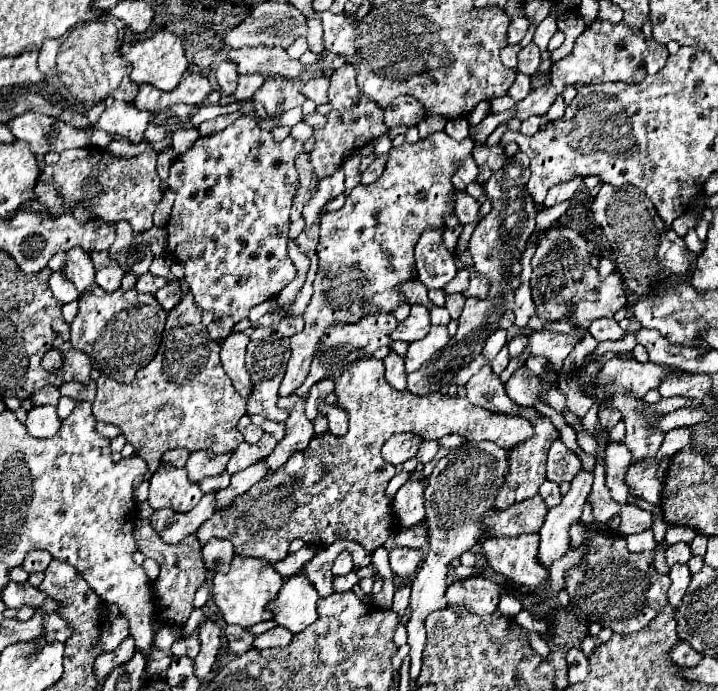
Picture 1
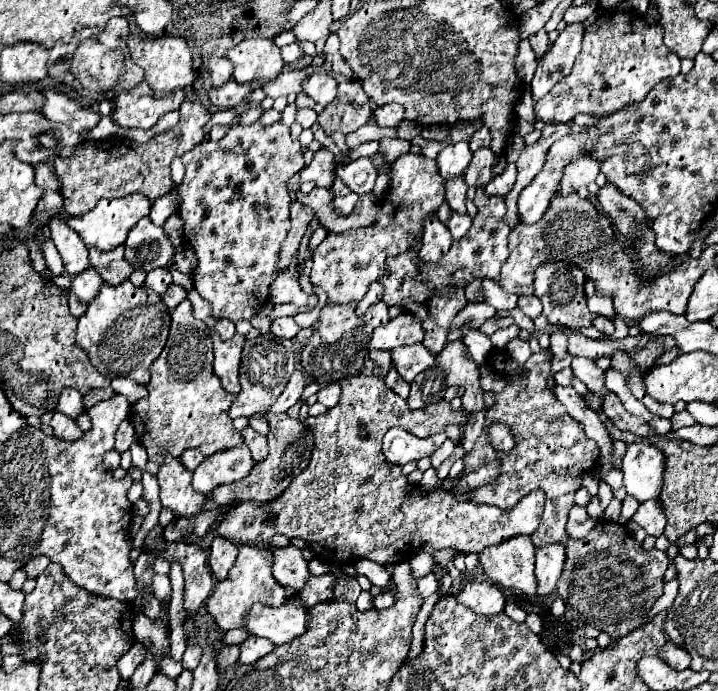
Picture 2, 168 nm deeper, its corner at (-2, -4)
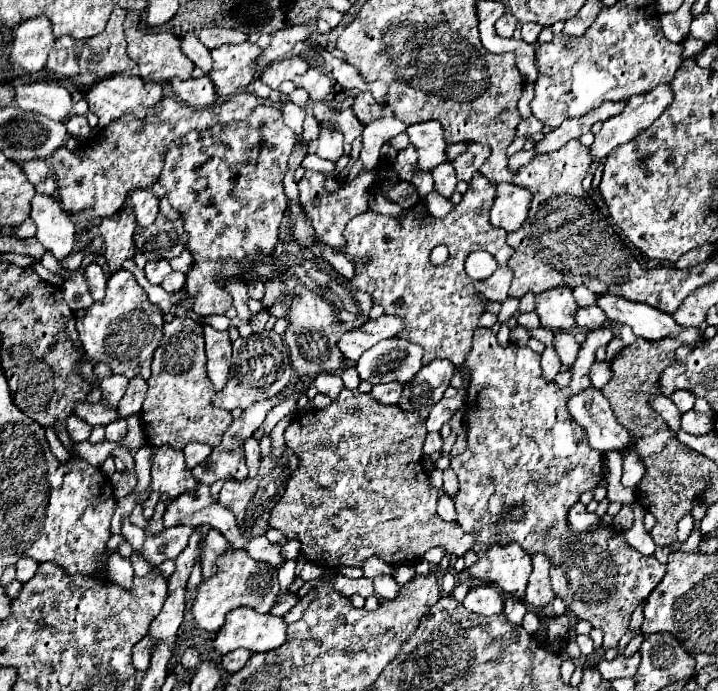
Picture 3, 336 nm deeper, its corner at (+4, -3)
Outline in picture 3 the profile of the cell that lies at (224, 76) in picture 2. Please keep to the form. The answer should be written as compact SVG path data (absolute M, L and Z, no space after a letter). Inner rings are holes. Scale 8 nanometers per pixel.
M184 37L180 41L180 45L182 45L182 53L186 53L200 71L204 71L204 73L210 71L210 63L212 63L210 49L204 47L198 37Z

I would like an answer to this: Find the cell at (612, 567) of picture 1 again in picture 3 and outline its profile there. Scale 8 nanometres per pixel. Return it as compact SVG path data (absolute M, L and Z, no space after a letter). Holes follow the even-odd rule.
M610 327L590 331L580 345L578 357L570 369L572 381L568 387L558 387L554 381L546 381L540 371L540 355L530 347L518 347L516 343L500 345L492 329L476 329L472 337L472 351L466 355L466 367L472 371L466 399L468 417L468 449L452 459L452 469L458 475L460 491L454 497L458 525L464 533L476 537L474 551L484 555L492 545L518 543L528 553L544 553L552 561L552 589L556 597L562 597L566 607L578 617L590 621L592 627L604 631L604 649L618 645L620 637L628 631L634 609L648 599L650 591L662 581L666 567L656 557L646 557L628 547L624 539L608 537L604 529L588 531L584 537L574 535L568 529L568 511L580 499L580 493L590 491L604 479L602 453L592 449L586 439L586 431L566 411L566 399L574 391L590 385L588 369L594 363L598 347L608 345L614 331ZM510 507L524 507L524 517L518 521L502 521L502 513Z

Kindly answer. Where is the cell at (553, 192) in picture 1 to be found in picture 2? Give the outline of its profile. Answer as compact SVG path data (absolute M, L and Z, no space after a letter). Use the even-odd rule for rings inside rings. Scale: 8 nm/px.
M582 156L580 160L576 160L576 164L570 164L564 170L564 178L562 178L558 194L568 196L568 194L588 186L590 182L594 182L598 174L600 174L600 162L592 160L590 156Z

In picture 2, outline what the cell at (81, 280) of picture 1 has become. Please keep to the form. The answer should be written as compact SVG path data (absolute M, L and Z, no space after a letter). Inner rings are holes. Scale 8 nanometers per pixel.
M60 216L50 218L50 230L52 230L52 242L56 244L62 256L64 270L70 276L76 276L88 270L90 260L88 260L88 246L84 244L84 240L80 240L80 236L72 232Z

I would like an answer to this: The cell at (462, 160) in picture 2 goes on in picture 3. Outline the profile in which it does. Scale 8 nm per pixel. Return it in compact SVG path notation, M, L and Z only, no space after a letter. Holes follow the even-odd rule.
M438 121L416 123L406 129L410 143L418 151L418 169L432 171L436 165L446 161L446 141L442 133L442 125Z

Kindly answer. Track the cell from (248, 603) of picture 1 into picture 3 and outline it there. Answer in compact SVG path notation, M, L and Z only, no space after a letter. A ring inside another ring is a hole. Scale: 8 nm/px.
M234 549L220 555L216 575L204 579L198 585L196 599L192 603L192 613L198 627L216 633L218 627L222 627L228 611L236 607L252 607L258 613L268 613L274 601L278 599L278 595L280 595L280 583L278 583L276 569L270 567L268 563L254 561L244 549Z

